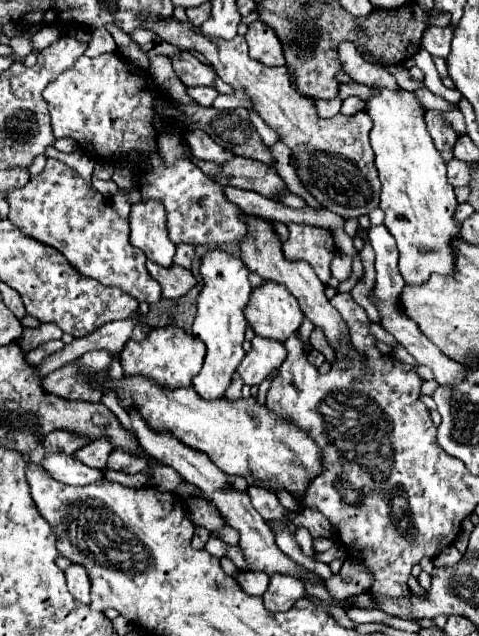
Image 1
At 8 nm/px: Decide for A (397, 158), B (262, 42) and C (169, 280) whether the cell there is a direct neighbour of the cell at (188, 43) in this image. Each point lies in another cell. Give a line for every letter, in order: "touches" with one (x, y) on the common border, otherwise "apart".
A: touches (373, 155)
B: touches (256, 59)
C: apart

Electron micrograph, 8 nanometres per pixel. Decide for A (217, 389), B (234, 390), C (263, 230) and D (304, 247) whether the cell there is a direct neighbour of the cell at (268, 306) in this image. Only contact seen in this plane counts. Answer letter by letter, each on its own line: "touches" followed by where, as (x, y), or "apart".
A: touches (245, 307)
B: apart
C: touches (290, 293)
D: apart

